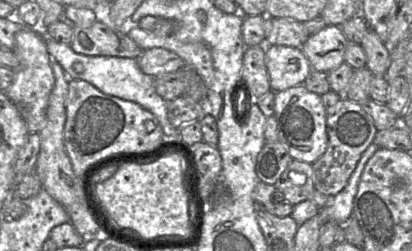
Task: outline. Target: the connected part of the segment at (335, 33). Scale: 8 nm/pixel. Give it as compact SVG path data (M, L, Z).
M326 25L318 33L310 35L300 48L312 70L328 73L345 62L348 42L340 26Z

